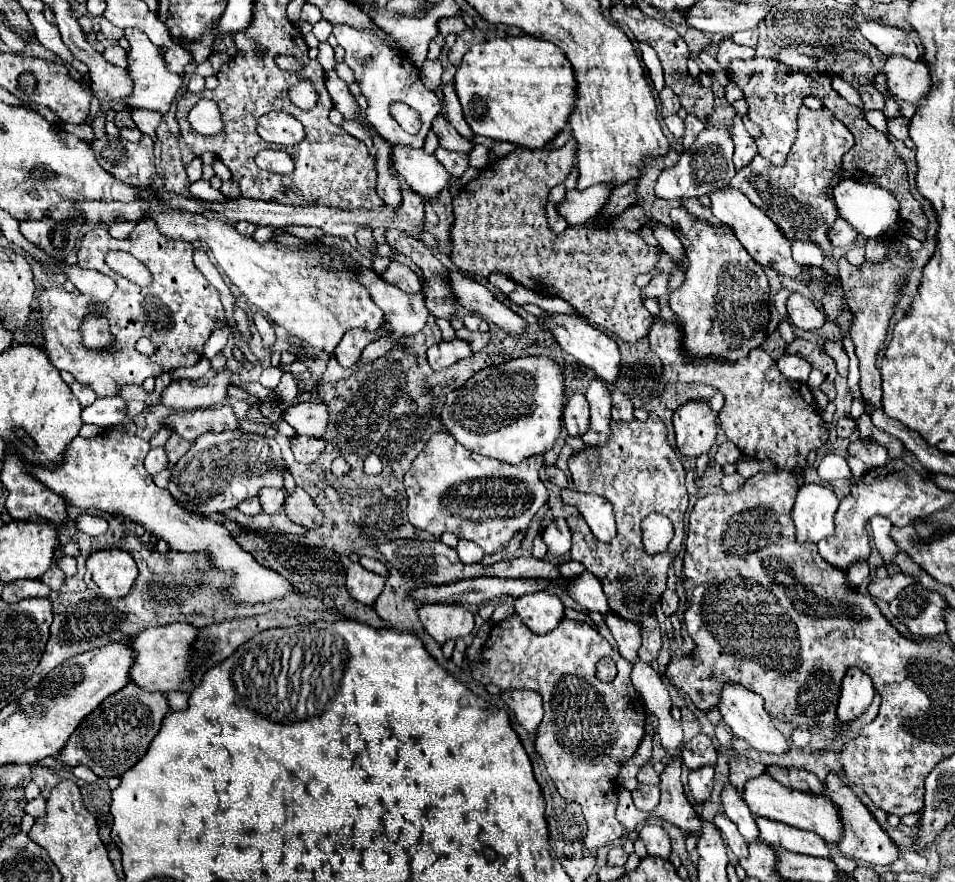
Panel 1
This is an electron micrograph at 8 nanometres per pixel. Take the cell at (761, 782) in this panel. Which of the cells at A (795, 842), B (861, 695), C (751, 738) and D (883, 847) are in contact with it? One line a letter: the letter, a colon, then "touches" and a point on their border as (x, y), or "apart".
A: touches (796, 827)
B: apart
C: apart
D: touches (839, 814)

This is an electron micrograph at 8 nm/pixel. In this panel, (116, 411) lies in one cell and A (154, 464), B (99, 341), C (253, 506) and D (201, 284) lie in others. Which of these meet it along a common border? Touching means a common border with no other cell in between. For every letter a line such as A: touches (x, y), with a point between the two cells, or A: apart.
A: apart
B: apart
C: apart
D: touches (108, 396)

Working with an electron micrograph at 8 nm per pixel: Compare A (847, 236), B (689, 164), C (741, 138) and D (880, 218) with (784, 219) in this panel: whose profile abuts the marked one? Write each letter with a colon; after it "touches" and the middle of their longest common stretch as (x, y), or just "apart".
A: touches (829, 233)
B: touches (731, 177)
C: touches (747, 163)
D: touches (836, 206)

